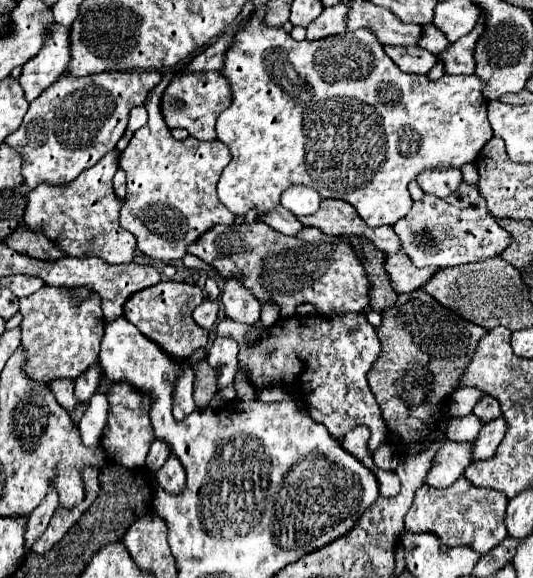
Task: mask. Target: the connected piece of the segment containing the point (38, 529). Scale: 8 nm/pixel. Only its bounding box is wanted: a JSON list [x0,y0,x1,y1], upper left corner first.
[25,488,59,552]

